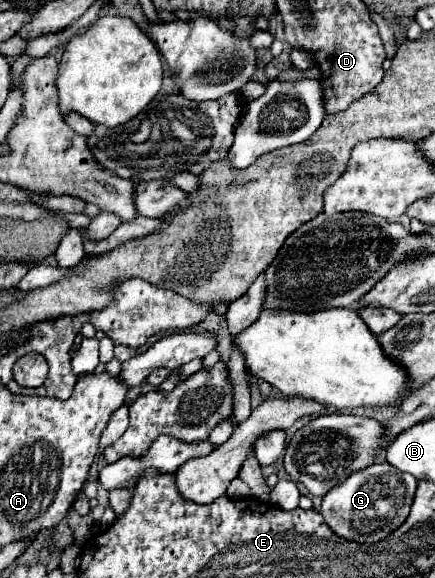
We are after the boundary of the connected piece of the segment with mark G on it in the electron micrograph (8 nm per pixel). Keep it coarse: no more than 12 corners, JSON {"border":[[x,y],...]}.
{"border":[[387,462],[323,496],[341,538],[375,544],[405,522],[417,480]]}

